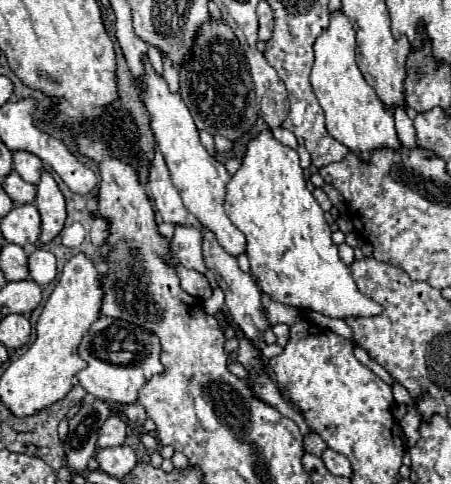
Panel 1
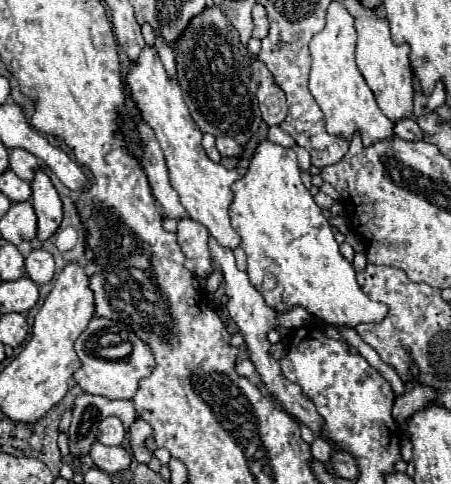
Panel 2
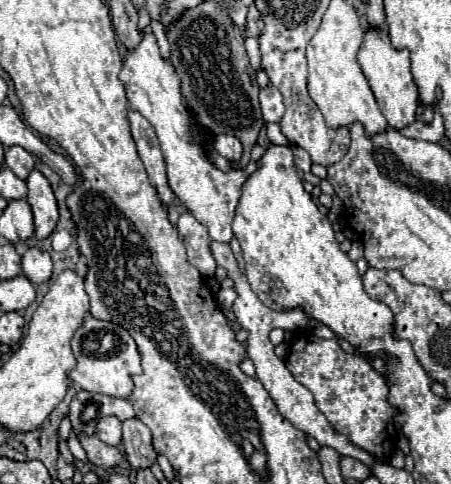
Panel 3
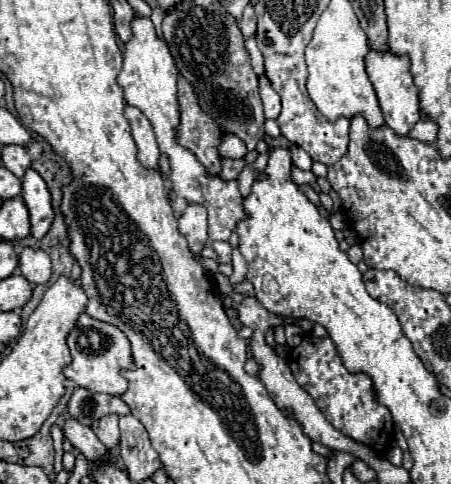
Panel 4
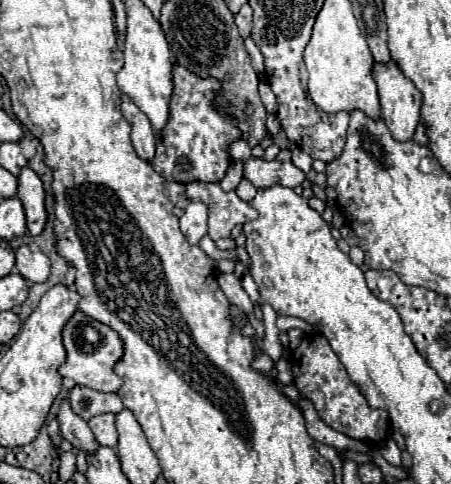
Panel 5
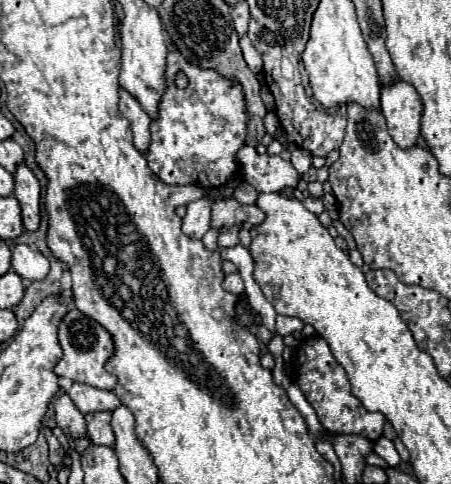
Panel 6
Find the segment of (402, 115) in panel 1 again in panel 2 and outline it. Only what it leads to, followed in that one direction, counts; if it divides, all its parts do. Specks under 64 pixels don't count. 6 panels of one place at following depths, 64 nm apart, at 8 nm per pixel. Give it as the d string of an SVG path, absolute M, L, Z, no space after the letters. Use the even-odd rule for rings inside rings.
M410 118L400 120L400 122L394 126L394 134L400 136L400 138L404 138L404 140L412 140L412 142L424 138L422 128L416 124L416 120L410 120Z

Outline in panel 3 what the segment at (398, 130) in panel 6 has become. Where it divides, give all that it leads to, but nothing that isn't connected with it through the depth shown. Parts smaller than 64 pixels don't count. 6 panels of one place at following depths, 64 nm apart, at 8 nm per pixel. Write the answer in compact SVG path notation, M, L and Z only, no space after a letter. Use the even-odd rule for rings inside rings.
M366 30L364 44L358 52L358 62L368 78L368 84L378 100L378 106L388 120L388 126L402 130L408 124L416 120L416 108L418 108L418 90L410 74L410 58L408 50L396 50L390 44L390 38L386 30L376 32L376 30Z

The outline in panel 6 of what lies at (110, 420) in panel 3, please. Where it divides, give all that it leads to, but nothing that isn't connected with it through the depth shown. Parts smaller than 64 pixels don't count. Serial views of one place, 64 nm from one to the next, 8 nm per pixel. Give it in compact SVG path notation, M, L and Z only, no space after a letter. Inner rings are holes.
M90 412L84 418L88 438L92 440L92 444L104 444L104 446L114 444L114 432L110 428L110 412Z

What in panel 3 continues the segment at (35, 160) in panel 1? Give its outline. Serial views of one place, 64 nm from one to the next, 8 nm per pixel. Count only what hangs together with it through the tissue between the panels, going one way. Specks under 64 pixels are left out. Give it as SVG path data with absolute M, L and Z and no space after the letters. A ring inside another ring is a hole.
M10 146L6 148L6 154L4 154L4 162L6 166L22 180L26 180L28 172L34 168L34 156L30 152L26 152L24 148L20 146Z

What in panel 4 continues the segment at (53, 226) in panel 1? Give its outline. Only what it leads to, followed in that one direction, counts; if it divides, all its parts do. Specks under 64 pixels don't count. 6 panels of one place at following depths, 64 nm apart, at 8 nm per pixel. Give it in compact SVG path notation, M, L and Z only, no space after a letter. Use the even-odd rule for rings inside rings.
M28 168L22 178L22 198L24 198L24 204L30 212L32 236L42 238L52 224L54 210L50 206L50 192L46 188L46 182L32 168Z

